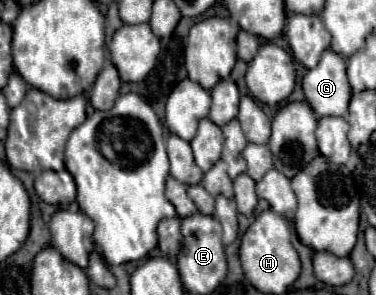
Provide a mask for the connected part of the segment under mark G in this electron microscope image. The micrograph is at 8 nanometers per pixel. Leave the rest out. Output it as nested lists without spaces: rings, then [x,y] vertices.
[[[324,50],[318,66],[306,72],[302,90],[318,118],[344,116],[352,96],[344,58],[332,50]]]

